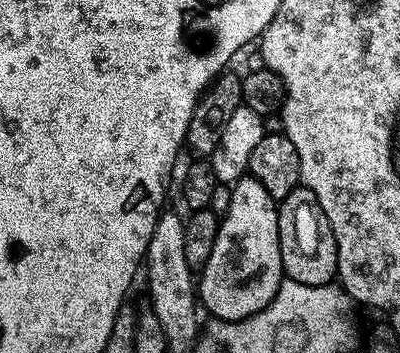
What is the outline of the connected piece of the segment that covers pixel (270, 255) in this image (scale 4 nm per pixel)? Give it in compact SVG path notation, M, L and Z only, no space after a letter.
M245 175L231 186L230 207L223 214L218 231L218 239L214 243L214 251L210 251L210 259L204 264L198 277L198 297L206 308L212 312L213 318L221 321L241 321L251 313L262 311L272 302L284 277L282 251L278 239L278 205L277 202L258 183L258 179Z

